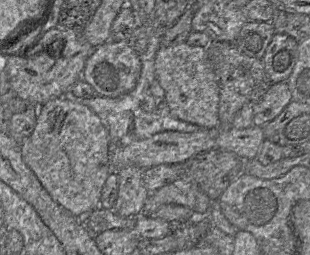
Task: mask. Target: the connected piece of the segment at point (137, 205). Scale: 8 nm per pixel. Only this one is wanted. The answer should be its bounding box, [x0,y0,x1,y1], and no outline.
[113,166,150,217]

